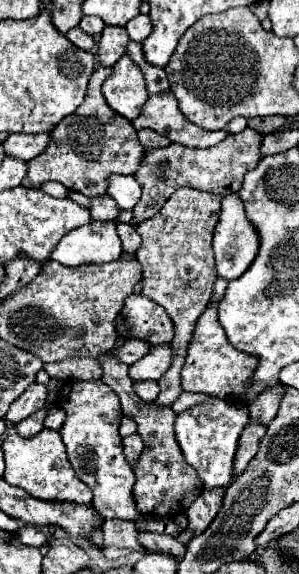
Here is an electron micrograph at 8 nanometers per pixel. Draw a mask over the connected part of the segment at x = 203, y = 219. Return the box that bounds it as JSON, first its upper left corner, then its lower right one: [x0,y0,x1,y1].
[135,188,223,406]

